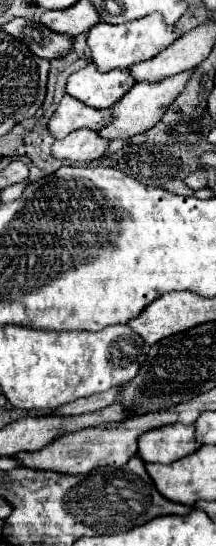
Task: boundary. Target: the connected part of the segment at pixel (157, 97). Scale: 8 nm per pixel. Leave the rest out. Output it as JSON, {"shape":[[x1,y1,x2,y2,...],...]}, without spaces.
{"shape":[[187,69,183,73,165,77,163,81,157,81,157,83,147,83,147,81,135,83,133,89,129,93,125,93,125,97,121,97,121,101,117,101,117,105,111,107,111,113,115,115,115,119,111,125,103,127,99,131,99,135,105,139,123,139,123,137,133,137,133,135,149,131,151,127,157,125,157,121,161,121,161,117,165,115,169,105,177,99,181,89,185,89,191,75,193,75,193,69]]}

